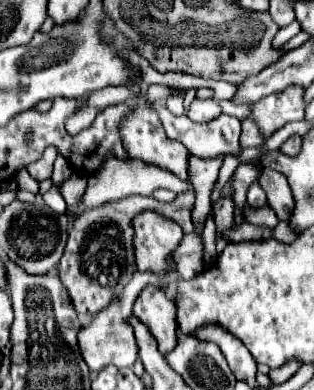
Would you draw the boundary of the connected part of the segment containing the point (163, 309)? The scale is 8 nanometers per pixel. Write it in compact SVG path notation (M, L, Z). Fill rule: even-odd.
M142 289L134 303L134 317L156 337L162 355L168 355L176 347L176 307L174 301L166 299L162 289Z

